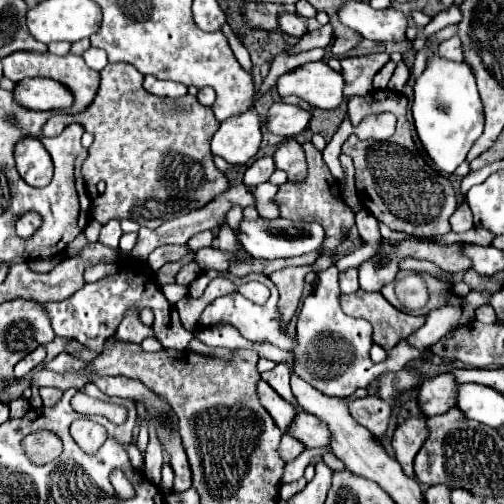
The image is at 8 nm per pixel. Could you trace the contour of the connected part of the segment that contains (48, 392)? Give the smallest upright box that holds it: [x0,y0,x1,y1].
[39,387,61,405]

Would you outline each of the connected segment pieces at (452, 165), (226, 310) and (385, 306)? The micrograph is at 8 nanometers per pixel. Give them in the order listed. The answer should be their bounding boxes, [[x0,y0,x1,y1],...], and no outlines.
[[413,53,483,175],[199,273,297,351],[341,289,421,351]]

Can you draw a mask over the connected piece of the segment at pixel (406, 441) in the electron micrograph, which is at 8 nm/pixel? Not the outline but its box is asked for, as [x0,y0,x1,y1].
[393,415,427,477]

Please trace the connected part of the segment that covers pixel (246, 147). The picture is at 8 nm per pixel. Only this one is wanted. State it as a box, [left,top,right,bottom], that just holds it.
[211,109,261,165]

